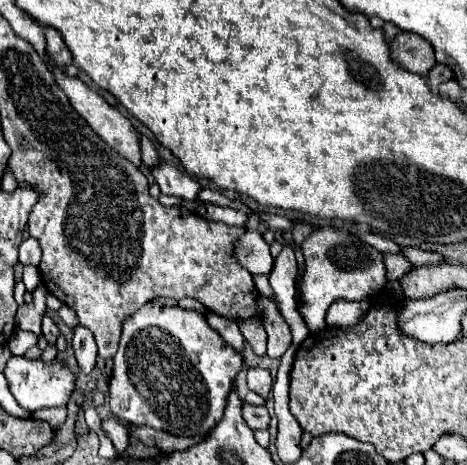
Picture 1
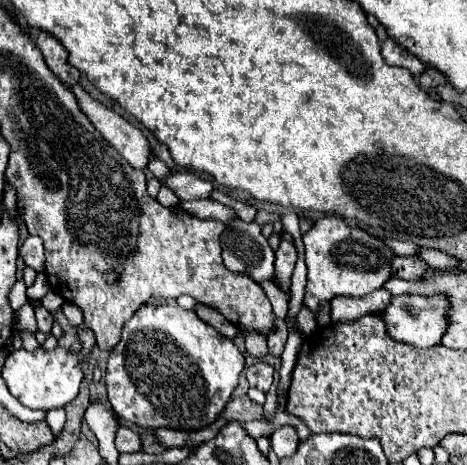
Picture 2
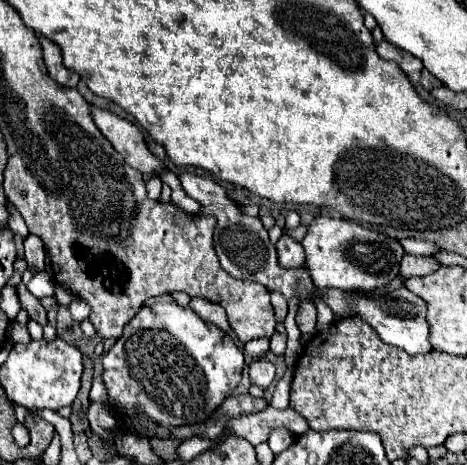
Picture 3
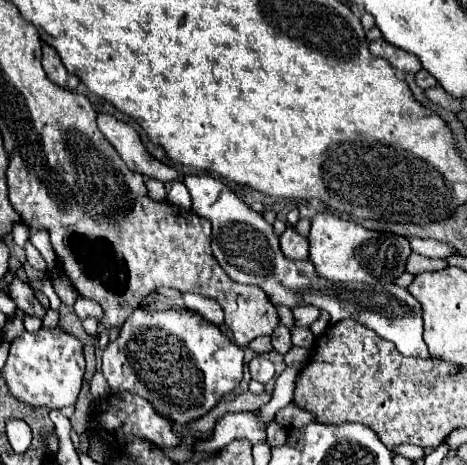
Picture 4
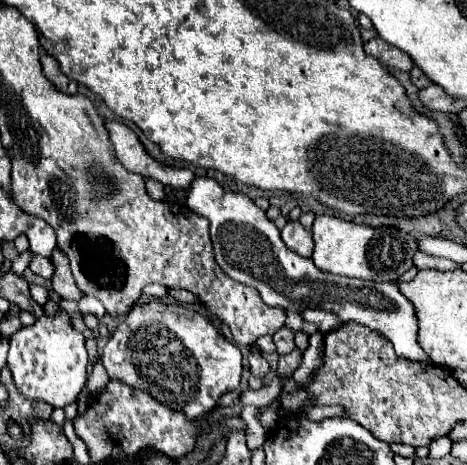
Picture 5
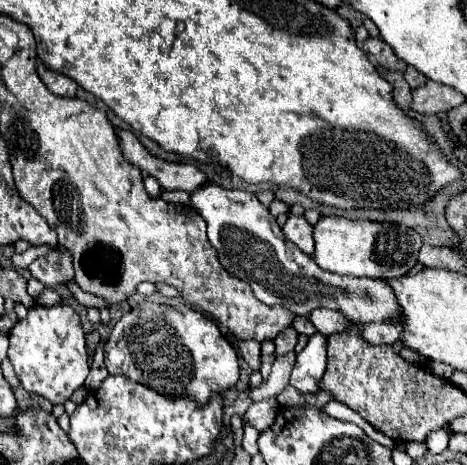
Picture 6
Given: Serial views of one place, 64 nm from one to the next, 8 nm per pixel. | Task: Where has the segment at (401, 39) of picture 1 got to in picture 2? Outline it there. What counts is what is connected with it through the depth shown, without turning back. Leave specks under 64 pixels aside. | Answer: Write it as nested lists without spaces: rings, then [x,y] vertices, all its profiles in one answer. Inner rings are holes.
[[[386,40],[382,44],[382,50],[380,52],[382,52],[382,56],[384,56],[384,60],[388,64],[402,66],[402,68],[410,70],[414,76],[420,76],[426,70],[426,64],[424,62],[420,62],[416,56],[412,56],[408,52],[404,52],[404,48],[400,48],[394,40]]]

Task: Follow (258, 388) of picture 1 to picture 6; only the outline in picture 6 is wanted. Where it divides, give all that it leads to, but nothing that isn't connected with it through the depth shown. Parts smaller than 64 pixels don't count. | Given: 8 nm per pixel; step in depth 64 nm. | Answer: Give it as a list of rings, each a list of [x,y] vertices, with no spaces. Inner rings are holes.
[[[238,340],[238,352],[248,362],[252,370],[260,368],[260,342],[256,340]]]

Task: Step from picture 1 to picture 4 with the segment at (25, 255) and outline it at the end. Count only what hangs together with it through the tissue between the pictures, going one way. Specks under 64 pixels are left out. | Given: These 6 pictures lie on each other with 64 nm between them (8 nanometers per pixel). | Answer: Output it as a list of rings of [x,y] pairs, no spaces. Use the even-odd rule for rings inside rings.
[[[30,242],[26,244],[26,260],[28,260],[28,264],[30,264],[34,270],[46,274],[46,262],[44,262],[44,258],[40,256],[40,252],[36,252],[36,248],[32,248]]]

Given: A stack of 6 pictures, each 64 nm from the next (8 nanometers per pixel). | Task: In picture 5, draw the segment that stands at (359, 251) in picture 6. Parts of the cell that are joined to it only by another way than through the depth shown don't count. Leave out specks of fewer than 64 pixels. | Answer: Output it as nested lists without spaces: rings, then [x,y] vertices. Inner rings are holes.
[[[316,216],[312,224],[314,234],[314,264],[332,274],[374,280],[374,282],[396,282],[406,270],[410,270],[412,256],[418,250],[418,240],[398,228],[372,228],[366,224],[356,224],[336,216]]]

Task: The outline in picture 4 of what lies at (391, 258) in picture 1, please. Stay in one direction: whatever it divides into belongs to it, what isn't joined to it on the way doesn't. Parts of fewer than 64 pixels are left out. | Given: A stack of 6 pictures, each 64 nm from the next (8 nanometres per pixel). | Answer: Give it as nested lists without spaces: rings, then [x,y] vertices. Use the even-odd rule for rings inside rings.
[[[414,254],[414,256],[410,256],[406,270],[412,274],[420,274],[420,272],[444,270],[446,266],[448,266],[446,260],[436,260],[436,258],[426,258],[426,256]]]

